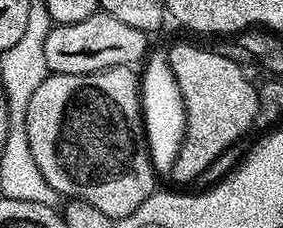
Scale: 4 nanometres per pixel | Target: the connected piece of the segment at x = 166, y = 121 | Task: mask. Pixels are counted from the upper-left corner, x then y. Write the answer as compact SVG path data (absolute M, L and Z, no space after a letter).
M154 48L147 54L140 75L140 90L142 92L142 116L146 131L146 143L149 145L150 160L153 161L155 172L163 177L171 173L175 164L176 153L183 143L186 132L186 110L183 95L176 83L175 74L170 67L169 50Z

